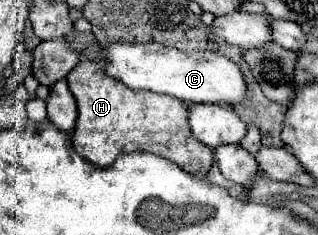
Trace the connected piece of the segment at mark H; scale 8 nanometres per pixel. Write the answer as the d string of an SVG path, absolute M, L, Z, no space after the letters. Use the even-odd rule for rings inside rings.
M82 60L66 76L70 92L78 102L78 124L72 132L76 152L84 160L102 168L110 166L118 154L136 150L152 152L176 162L188 174L206 178L214 162L214 152L192 136L188 128L188 104L146 90L130 90L104 70L104 60Z

